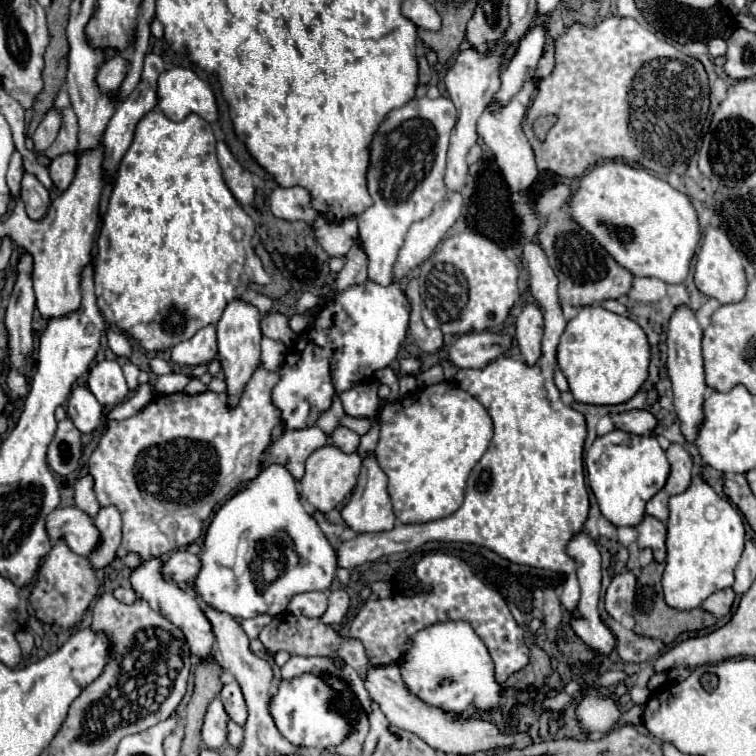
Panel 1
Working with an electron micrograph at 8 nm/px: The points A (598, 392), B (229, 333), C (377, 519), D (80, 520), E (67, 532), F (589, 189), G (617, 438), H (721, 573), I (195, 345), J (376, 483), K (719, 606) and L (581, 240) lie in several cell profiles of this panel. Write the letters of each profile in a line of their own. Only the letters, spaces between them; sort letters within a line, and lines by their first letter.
A
B
C J
D E
F
G
H
I
K
L

